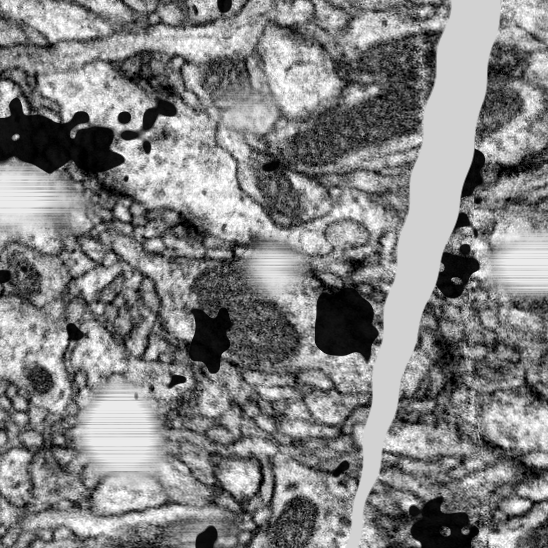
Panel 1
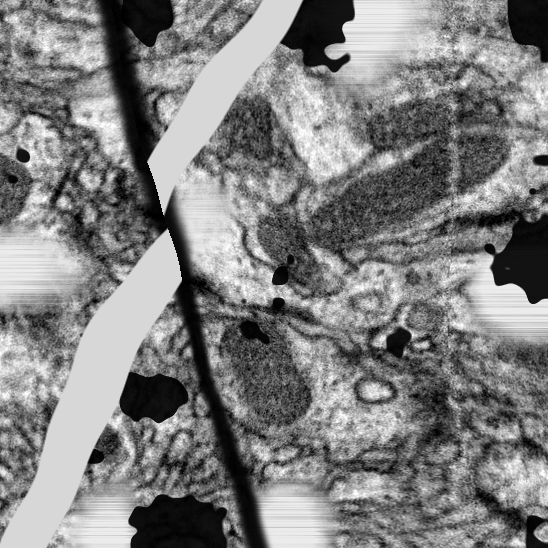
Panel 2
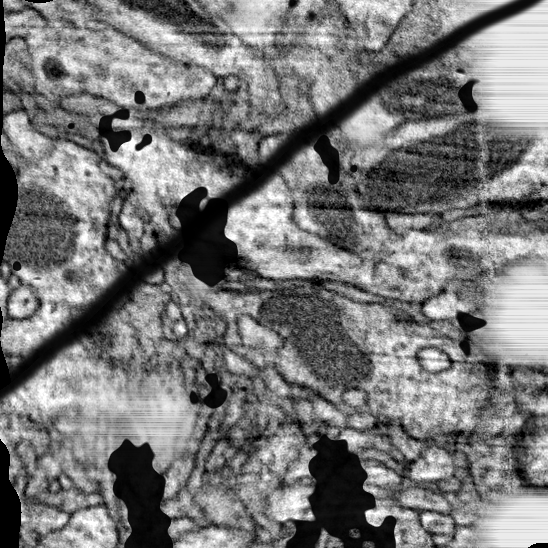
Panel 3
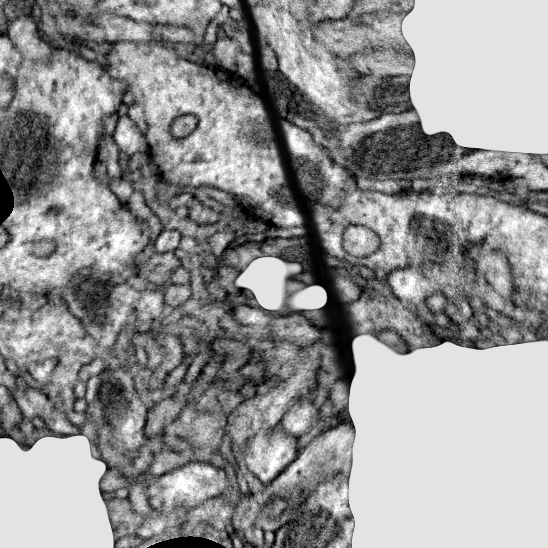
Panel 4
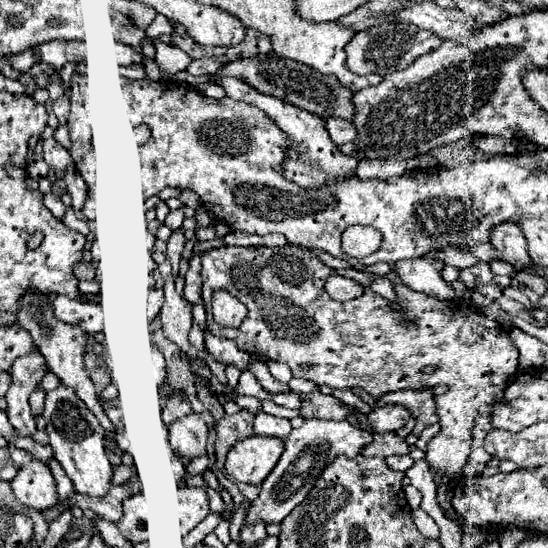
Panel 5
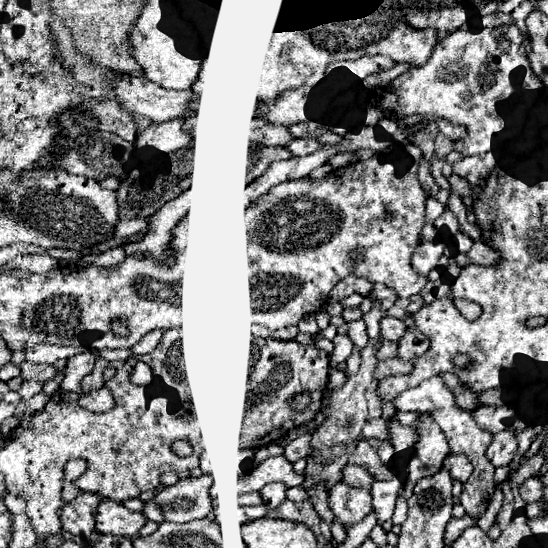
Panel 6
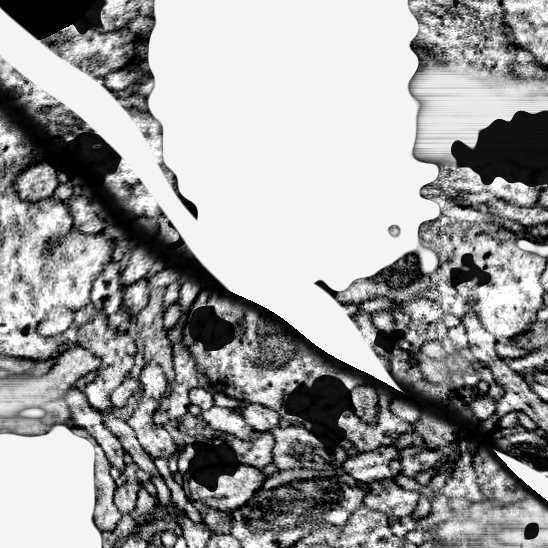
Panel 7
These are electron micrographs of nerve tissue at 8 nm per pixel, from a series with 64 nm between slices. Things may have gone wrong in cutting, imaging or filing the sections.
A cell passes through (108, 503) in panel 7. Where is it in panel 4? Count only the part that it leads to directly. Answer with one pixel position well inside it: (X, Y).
(114, 403)

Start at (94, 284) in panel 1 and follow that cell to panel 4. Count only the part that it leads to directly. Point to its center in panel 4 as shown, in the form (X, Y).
(146, 300)

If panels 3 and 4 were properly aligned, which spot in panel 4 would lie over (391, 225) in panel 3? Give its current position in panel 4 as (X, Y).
(362, 189)

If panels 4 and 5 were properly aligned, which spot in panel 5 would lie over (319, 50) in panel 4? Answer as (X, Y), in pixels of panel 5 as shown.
(318, 14)

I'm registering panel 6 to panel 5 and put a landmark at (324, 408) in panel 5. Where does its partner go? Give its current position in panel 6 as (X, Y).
(179, 504)

